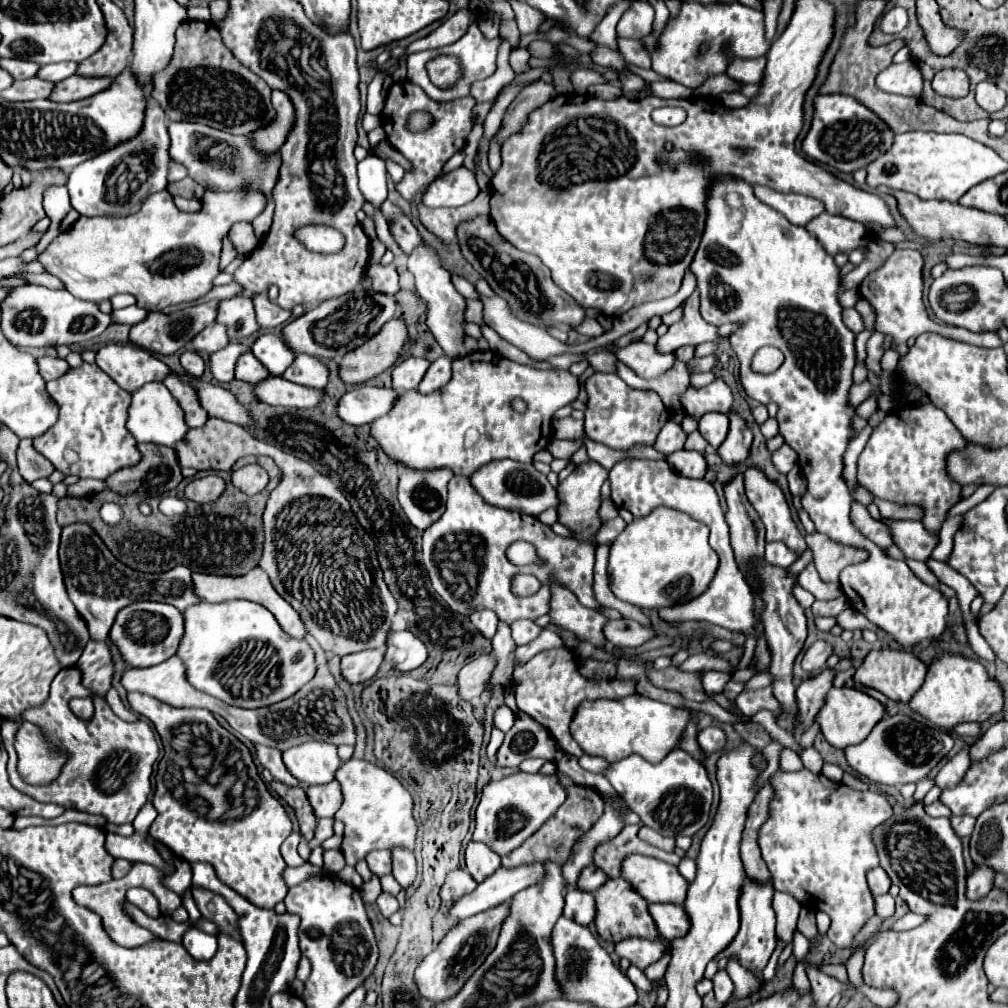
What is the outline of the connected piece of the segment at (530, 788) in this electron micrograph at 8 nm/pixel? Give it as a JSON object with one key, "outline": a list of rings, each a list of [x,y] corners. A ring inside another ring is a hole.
{"outline":[[[518,772],[496,782],[488,782],[476,808],[476,830],[472,840],[486,844],[498,856],[506,856],[516,850],[526,838],[530,838],[554,814],[564,798],[566,794],[556,776]]]}

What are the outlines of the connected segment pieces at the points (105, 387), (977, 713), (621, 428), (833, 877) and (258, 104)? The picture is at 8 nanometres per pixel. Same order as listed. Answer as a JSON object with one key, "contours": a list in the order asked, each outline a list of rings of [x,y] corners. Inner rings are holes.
{"contours":[[[[96,364],[72,368],[68,374],[64,374],[64,378],[48,382],[46,388],[60,406],[60,418],[46,434],[36,438],[34,444],[56,470],[64,472],[66,476],[76,474],[80,478],[106,480],[116,470],[140,462],[140,452],[136,448],[138,442],[126,428],[132,396]]],[[[944,654],[934,660],[928,668],[928,678],[924,686],[908,702],[914,712],[946,730],[962,722],[984,722],[990,714],[1000,712],[1002,704],[1002,688],[996,680],[988,676],[984,666],[976,660],[968,660],[956,654]]],[[[593,374],[586,381],[585,388],[588,396],[584,420],[586,438],[616,450],[626,450],[634,444],[652,446],[660,426],[666,422],[666,408],[656,392],[634,390],[616,374]]],[[[806,768],[800,772],[778,770],[772,776],[772,786],[776,786],[776,798],[772,798],[772,818],[760,828],[760,850],[772,872],[774,888],[792,894],[806,908],[826,912],[832,920],[826,936],[838,948],[848,948],[860,926],[874,914],[874,898],[866,884],[866,872],[878,866],[872,832],[878,824],[894,816],[894,808],[884,794],[872,790],[856,792]]],[[[186,20],[176,30],[176,50],[164,72],[156,74],[152,98],[160,102],[168,120],[208,124],[228,134],[250,134],[274,118],[268,84],[240,64],[222,42],[212,22]]]]}

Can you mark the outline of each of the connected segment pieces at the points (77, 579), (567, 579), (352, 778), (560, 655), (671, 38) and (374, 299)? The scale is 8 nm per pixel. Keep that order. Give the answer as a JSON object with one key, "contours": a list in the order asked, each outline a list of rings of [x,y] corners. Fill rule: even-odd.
{"contours":[[[[76,522],[62,530],[60,562],[62,562],[68,596],[72,598],[80,616],[86,620],[90,636],[94,640],[106,640],[118,610],[122,610],[132,602],[140,602],[140,600],[166,602],[176,606],[180,612],[200,602],[200,598],[194,592],[190,568],[176,566],[162,574],[136,572],[126,564],[122,564],[120,560],[116,560],[112,552],[106,548],[106,544],[100,540],[100,536],[86,522]]],[[[454,476],[448,482],[448,502],[446,502],[446,512],[424,532],[422,536],[422,554],[424,554],[424,568],[428,570],[428,578],[432,582],[432,588],[440,594],[440,598],[448,604],[450,610],[458,612],[458,614],[470,614],[472,610],[480,610],[480,608],[488,608],[494,610],[498,614],[500,620],[504,622],[514,622],[520,618],[528,618],[534,620],[542,614],[548,612],[548,598],[550,598],[550,588],[548,588],[548,580],[550,576],[554,580],[558,580],[560,584],[568,586],[570,590],[578,590],[578,600],[592,610],[602,608],[596,598],[594,598],[594,546],[592,544],[580,544],[574,542],[572,538],[564,538],[552,532],[550,526],[542,524],[538,518],[528,516],[528,514],[518,514],[512,510],[504,510],[504,508],[494,508],[488,506],[478,494],[476,490],[472,490],[470,482],[466,476]],[[516,540],[528,540],[534,542],[534,546],[538,548],[538,554],[546,560],[544,566],[514,566],[508,562],[506,558],[506,548],[516,542]],[[516,574],[532,574],[542,582],[542,588],[532,594],[532,596],[516,596],[512,592],[512,578]]],[[[352,758],[338,768],[336,780],[340,782],[344,796],[344,804],[336,812],[336,820],[342,820],[346,824],[342,854],[348,866],[356,866],[368,852],[376,848],[406,848],[414,852],[418,832],[416,820],[412,816],[414,800],[396,776],[366,760]]],[[[568,646],[552,648],[538,652],[534,658],[530,658],[526,664],[514,662],[514,694],[516,694],[516,704],[522,712],[532,716],[536,722],[540,722],[544,728],[552,732],[556,742],[562,746],[562,750],[570,756],[580,758],[584,752],[576,744],[576,740],[570,734],[570,722],[578,710],[578,706],[584,700],[598,700],[598,698],[610,698],[618,700],[624,696],[634,694],[634,682],[620,682],[618,678],[612,680],[588,680],[578,672],[578,660]]],[[[682,1],[681,10],[676,18],[670,17],[660,36],[654,32],[646,36],[646,52],[650,54],[652,69],[659,75],[684,86],[695,89],[710,76],[724,74],[728,64],[734,58],[760,58],[770,50],[772,42],[764,36],[764,14],[760,10],[748,8],[740,2],[732,4],[700,4],[700,2]],[[700,44],[708,44],[708,52],[698,56]]],[[[358,288],[340,298],[320,302],[316,308],[312,308],[304,316],[292,320],[282,330],[282,334],[286,342],[292,346],[292,350],[296,350],[298,354],[304,352],[318,358],[340,360],[346,352],[370,340],[390,318],[394,318],[394,312],[396,312],[396,300],[392,296]]]]}

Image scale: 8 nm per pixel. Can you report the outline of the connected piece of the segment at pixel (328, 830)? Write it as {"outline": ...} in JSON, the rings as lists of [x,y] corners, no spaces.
{"outline":[[[320,818],[318,820],[318,828],[316,828],[316,836],[314,836],[316,844],[322,844],[326,838],[330,838],[334,834],[332,832],[332,824],[334,824],[332,818]]]}

